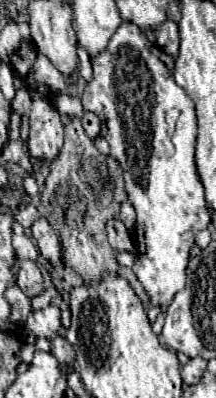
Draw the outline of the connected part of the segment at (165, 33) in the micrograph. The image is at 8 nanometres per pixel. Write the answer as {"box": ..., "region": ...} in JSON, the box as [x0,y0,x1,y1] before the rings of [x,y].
{"box":[155,19,179,57],"region":[[[167,19],[165,23],[161,23],[155,29],[155,41],[157,45],[171,57],[177,57],[179,53],[179,31],[177,31],[177,23],[173,19]]]}

